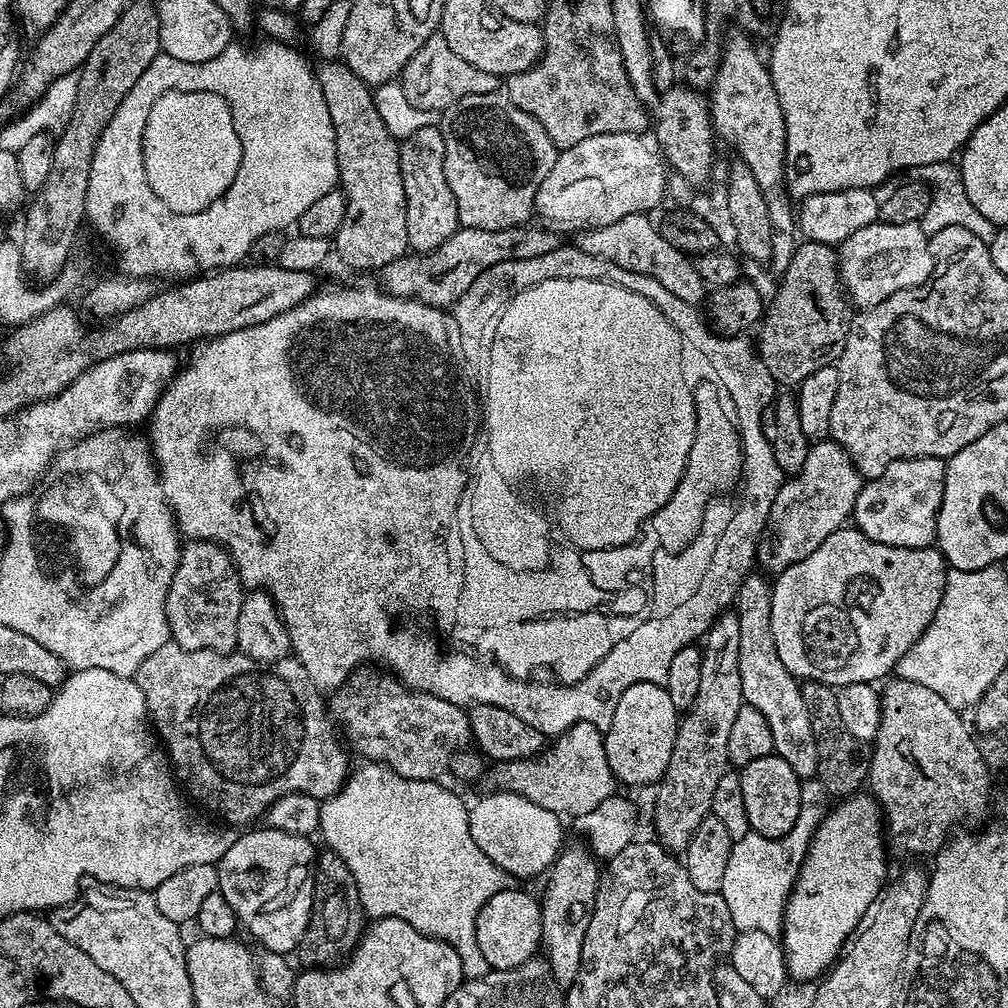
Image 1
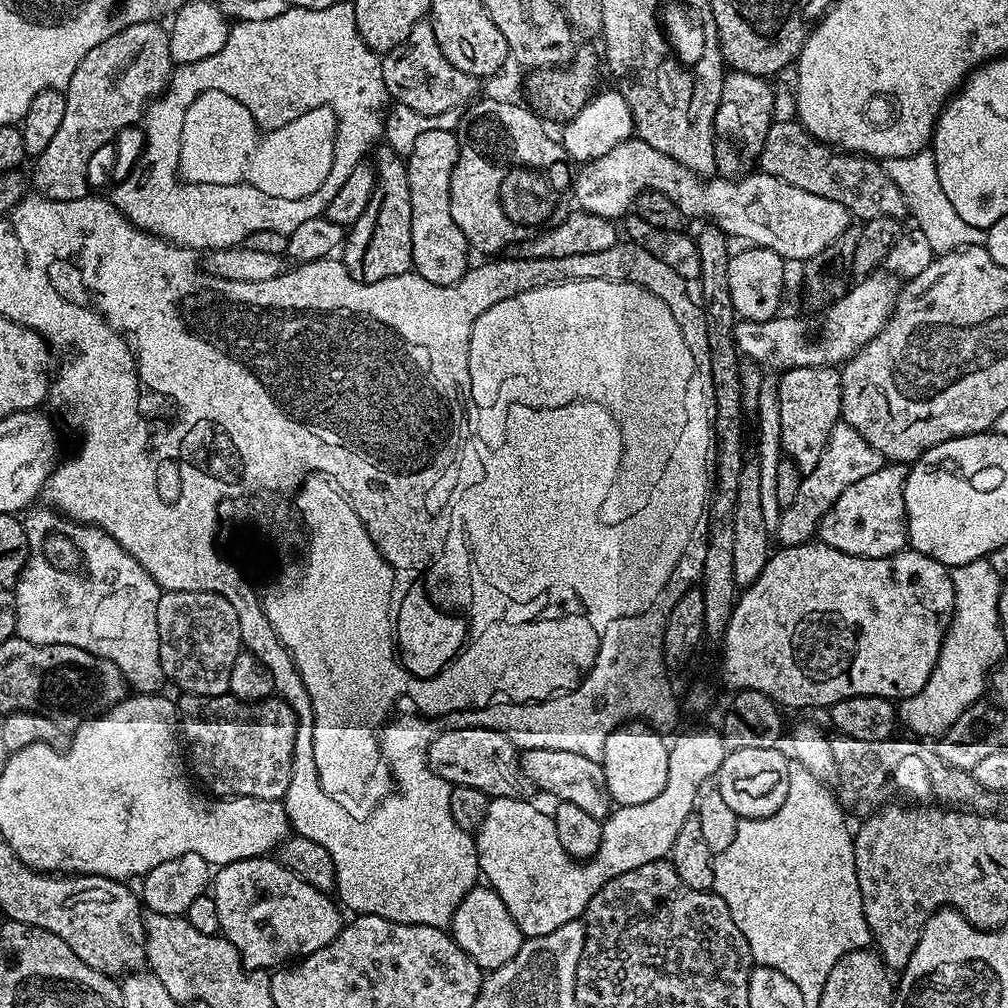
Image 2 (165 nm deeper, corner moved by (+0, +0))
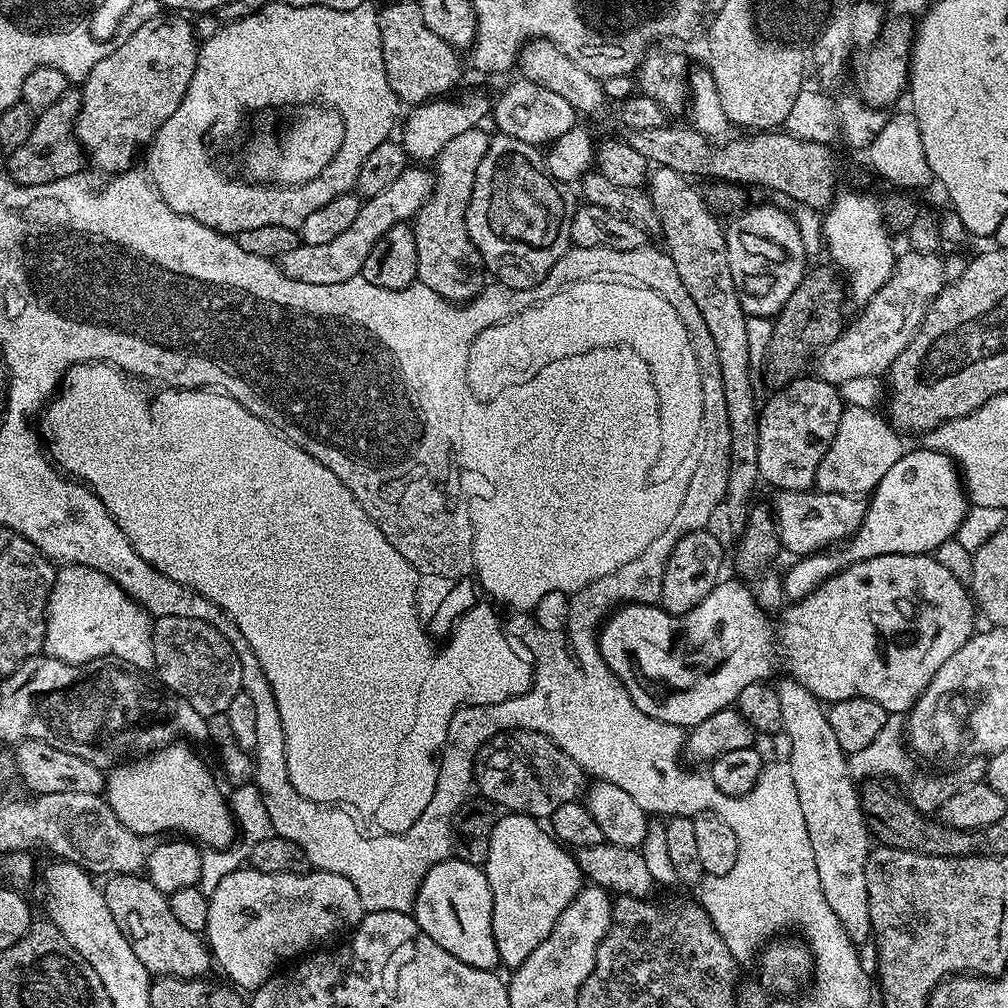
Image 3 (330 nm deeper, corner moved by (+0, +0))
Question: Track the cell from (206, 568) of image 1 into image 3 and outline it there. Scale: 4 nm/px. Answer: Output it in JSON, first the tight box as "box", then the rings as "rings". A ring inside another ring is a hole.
{"box":[152,617,242,718],"rings":[[[155,617],[152,625],[155,675],[175,696],[186,698],[205,718],[223,716],[242,690],[242,666],[234,646],[214,626],[198,618]]]}

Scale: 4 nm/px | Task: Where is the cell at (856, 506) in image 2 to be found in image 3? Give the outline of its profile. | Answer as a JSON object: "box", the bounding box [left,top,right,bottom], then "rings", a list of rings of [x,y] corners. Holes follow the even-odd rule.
{"box":[774,490,868,557],"rings":[[[809,490],[806,492],[777,491],[774,511],[776,514],[776,533],[780,536],[780,547],[785,553],[793,552],[793,557],[813,556],[833,546],[843,545],[864,525],[864,515],[868,509],[867,503],[861,497],[850,494],[830,494]]]}

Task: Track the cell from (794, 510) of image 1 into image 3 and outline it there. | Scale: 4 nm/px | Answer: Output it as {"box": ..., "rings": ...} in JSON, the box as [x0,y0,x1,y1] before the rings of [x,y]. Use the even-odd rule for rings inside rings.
{"box":[815,403,906,498],"rings":[[[849,403],[845,407],[838,431],[834,433],[834,442],[830,442],[826,458],[818,462],[815,491],[864,498],[876,489],[881,478],[890,471],[890,466],[894,466],[906,451],[905,445],[900,445],[901,433],[881,413],[880,416],[874,409],[863,408],[860,404]]]}

